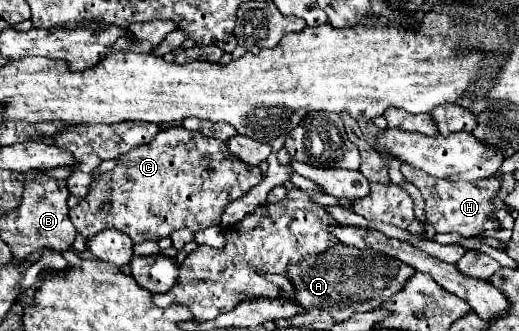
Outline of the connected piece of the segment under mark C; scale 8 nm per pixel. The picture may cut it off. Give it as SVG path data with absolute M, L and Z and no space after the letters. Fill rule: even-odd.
M169 127L169 129L161 129L151 143L139 145L131 149L129 153L125 153L123 157L119 157L117 167L111 171L111 179L109 179L109 173L95 177L87 197L83 197L81 203L75 205L69 213L71 213L71 221L75 229L83 235L83 239L91 239L103 229L119 229L123 233L129 233L129 237L135 243L159 241L183 227L191 231L201 231L211 225L219 225L225 207L231 201L247 195L249 189L261 183L261 179L263 175L259 167L239 161L227 149L225 141L203 137L201 133L187 131L185 127ZM105 201L111 201L109 213L99 211L101 203Z

